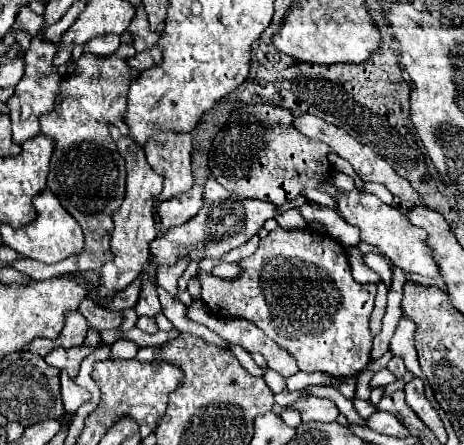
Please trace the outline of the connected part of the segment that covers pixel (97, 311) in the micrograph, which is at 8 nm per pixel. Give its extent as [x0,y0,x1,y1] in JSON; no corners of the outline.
[78,298,120,330]

